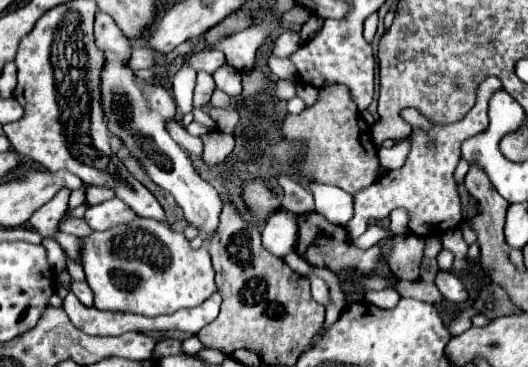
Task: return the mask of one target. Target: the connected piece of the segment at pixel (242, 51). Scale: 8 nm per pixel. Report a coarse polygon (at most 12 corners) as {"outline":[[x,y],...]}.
{"outline":[[257,24],[206,50],[221,50],[229,66],[253,70],[257,48],[277,24]]}

